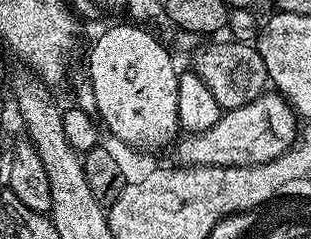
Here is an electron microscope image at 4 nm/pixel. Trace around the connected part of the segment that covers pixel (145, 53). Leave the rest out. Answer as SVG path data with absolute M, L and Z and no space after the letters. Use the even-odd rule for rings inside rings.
M129 25L110 26L95 40L88 79L95 90L101 125L138 150L158 150L165 142L173 143L174 133L180 130L176 112L179 71L174 70L171 51L162 47L148 29Z

